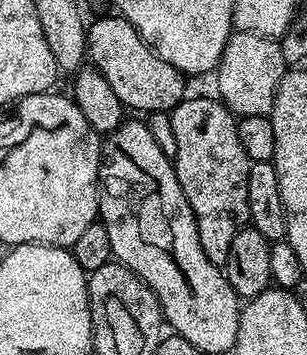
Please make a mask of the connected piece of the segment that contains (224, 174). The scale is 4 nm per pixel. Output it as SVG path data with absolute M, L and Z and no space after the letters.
M187 96L170 110L169 117L173 124L173 140L177 140L177 152L173 159L175 175L181 184L181 192L185 192L189 200L189 208L195 217L201 248L214 266L226 267L227 261L231 258L233 236L237 236L237 232L249 222L249 168L252 163L247 159L245 148L241 148L236 115L232 114L218 97Z

